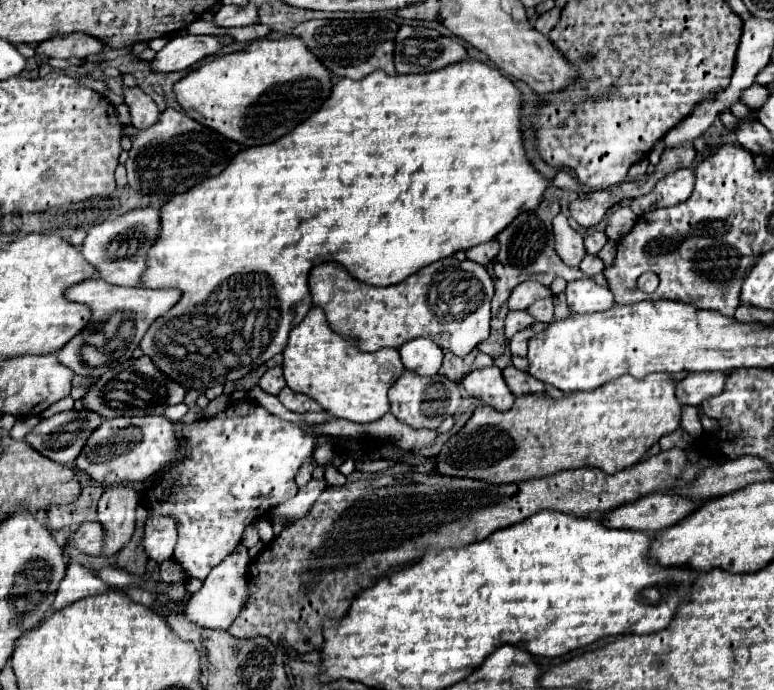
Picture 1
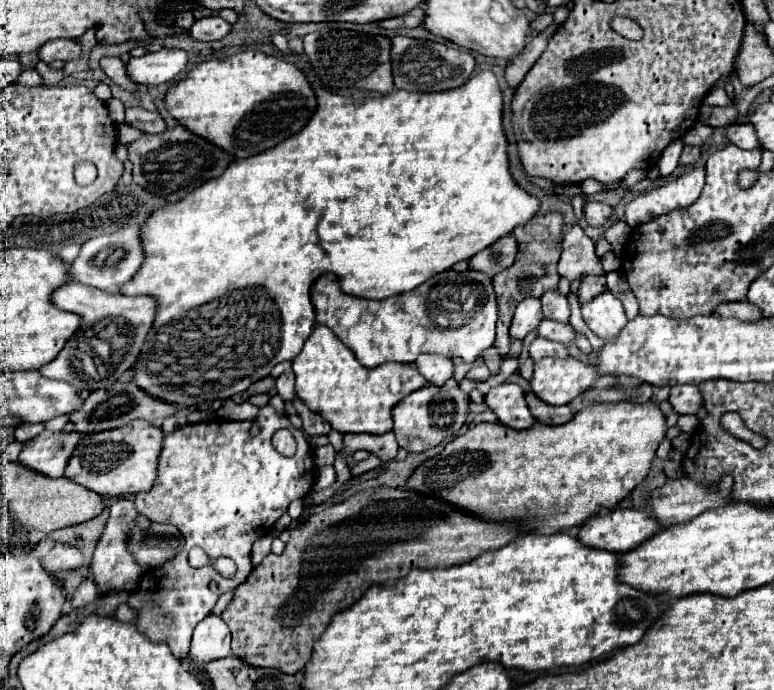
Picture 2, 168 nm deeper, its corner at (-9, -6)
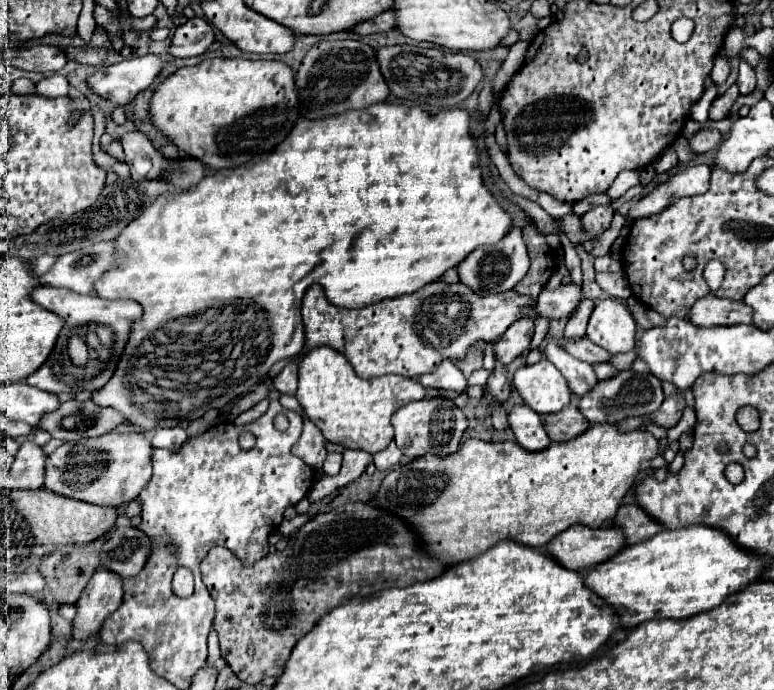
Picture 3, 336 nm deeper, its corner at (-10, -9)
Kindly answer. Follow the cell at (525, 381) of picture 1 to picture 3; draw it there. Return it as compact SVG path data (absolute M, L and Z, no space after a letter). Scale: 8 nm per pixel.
M574 404L562 408L556 414L544 416L544 430L552 442L566 442L570 438L576 438L588 426L590 426L590 422L586 422L586 418L582 418L582 414L578 414L578 406L574 406Z

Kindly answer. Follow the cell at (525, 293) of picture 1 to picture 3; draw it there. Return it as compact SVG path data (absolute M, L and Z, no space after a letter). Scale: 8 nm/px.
M524 316L520 320L516 320L496 342L496 354L500 358L502 364L510 364L516 356L520 356L528 346L530 346L530 340L532 340L532 334L534 334L534 322L536 318L530 318L530 316Z

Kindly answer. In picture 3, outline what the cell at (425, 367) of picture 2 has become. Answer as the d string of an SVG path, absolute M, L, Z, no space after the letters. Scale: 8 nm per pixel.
M444 360L442 366L438 366L438 370L418 376L418 382L430 388L444 388L444 390L458 390L458 392L466 388L464 374L450 360Z

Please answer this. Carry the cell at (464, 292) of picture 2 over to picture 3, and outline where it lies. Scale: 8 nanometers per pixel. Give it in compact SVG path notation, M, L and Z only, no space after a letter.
M436 280L420 288L418 292L398 296L392 300L382 300L380 304L364 306L358 310L348 310L328 302L324 288L320 284L312 284L302 300L302 318L306 328L306 346L302 354L308 348L324 344L344 354L360 378L376 378L382 374L402 374L408 378L416 378L426 372L434 372L442 360L448 360L448 358L464 360L468 348L472 348L478 340L484 340L484 342L498 340L504 334L504 330L518 318L526 314L536 316L534 308L530 308L528 312L524 310L524 306L528 304L530 304L528 298L522 298L520 294L514 294L510 290L504 294L490 294L490 296L480 296L476 292L454 294L454 292L448 292L444 284Z

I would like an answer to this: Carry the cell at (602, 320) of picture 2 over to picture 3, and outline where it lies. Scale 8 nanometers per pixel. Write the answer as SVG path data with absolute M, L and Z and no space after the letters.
M606 298L596 302L586 334L610 354L630 352L636 342L636 322L620 300Z

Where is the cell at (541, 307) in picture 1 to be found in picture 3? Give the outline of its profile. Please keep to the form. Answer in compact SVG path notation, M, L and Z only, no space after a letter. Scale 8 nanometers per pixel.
M562 284L556 290L542 290L538 298L538 316L544 316L548 320L562 320L568 318L578 302L582 300L582 290L576 284Z

